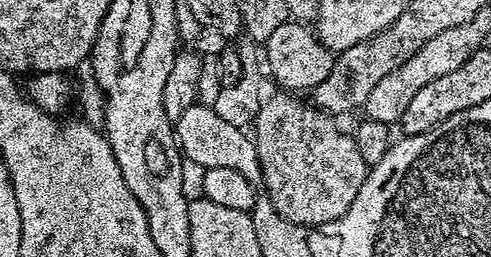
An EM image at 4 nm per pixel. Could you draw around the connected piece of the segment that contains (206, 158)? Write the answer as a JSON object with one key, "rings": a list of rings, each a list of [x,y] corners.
{"rings":[[[195,102],[175,123],[175,134],[182,156],[190,164],[193,162],[198,169],[239,169],[239,173],[243,173],[247,181],[255,185],[261,183],[261,166],[256,142],[250,136],[248,139],[242,128],[223,121],[213,107],[204,107],[202,103]]]}

